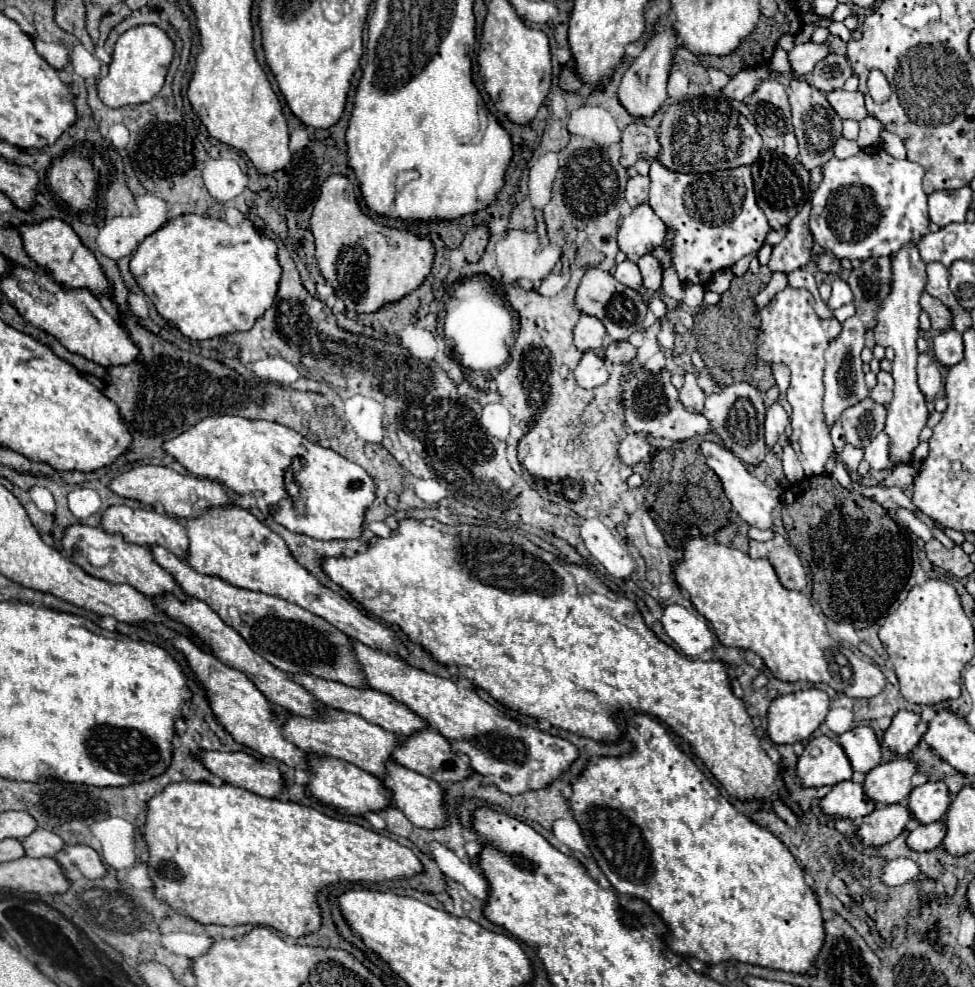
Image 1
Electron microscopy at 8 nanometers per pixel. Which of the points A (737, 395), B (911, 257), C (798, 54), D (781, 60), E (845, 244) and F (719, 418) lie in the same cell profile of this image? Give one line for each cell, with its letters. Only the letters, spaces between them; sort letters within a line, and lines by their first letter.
A F
B
C
D
E

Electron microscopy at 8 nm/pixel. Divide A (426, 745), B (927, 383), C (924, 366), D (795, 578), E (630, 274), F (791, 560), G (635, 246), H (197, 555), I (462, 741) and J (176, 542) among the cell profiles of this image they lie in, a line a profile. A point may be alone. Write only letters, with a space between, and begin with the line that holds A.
A
B C
D F
E
G
H
I
J

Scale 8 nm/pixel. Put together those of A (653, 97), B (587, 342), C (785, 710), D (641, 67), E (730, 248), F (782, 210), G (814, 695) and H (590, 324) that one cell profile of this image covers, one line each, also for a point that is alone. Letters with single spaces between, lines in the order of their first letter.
A D
B H
C G
E
F

